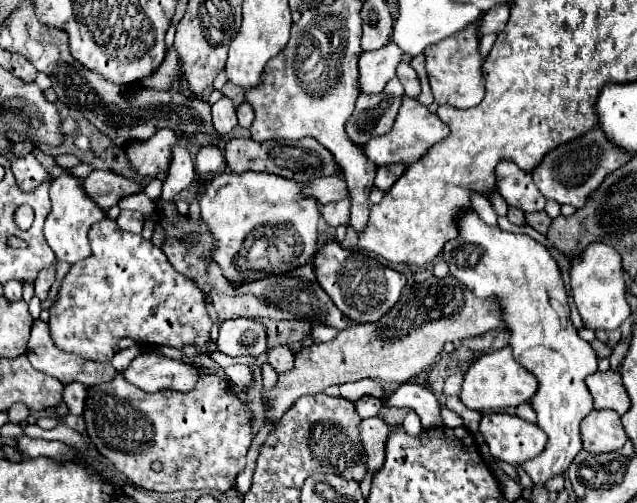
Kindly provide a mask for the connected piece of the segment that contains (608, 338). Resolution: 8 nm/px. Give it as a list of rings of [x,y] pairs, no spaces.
[[[615,329],[615,331],[595,331],[597,339],[605,341],[609,347],[615,347],[617,341],[621,339],[621,329]]]

